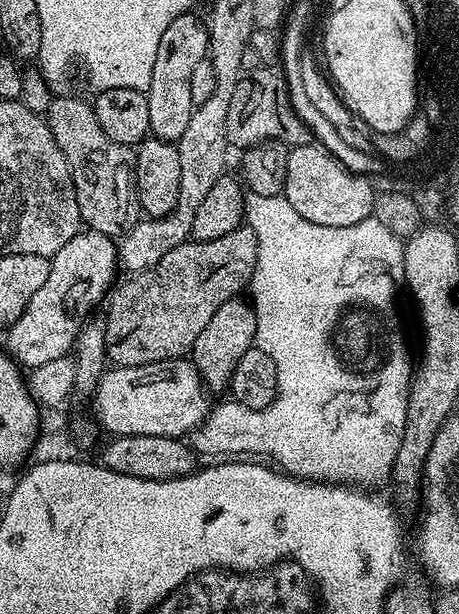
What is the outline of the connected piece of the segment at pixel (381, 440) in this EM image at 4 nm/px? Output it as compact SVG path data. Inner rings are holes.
M248 193L244 199L244 219L246 224L252 228L258 239L258 263L254 267L254 275L250 286L250 304L256 313L256 340L255 348L266 351L270 359L274 359L278 387L276 398L270 407L265 409L251 409L242 407L242 403L225 399L221 405L213 404L208 412L207 418L192 430L190 434L190 445L197 454L209 453L209 458L224 459L229 455L255 455L257 458L268 457L281 470L294 477L307 479L309 481L327 481L329 483L347 483L353 487L376 487L379 481L387 482L392 475L394 459L398 455L398 447L402 443L402 431L406 427L406 403L408 402L408 384L412 381L413 362L410 360L410 353L396 353L392 357L392 365L380 373L380 377L348 377L340 365L336 365L336 357L332 357L332 348L328 345L329 329L332 329L333 322L336 322L338 315L344 308L352 304L363 305L369 297L375 299L375 303L383 304L394 289L396 279L404 279L404 248L405 242L398 235L394 235L386 226L378 223L373 216L362 219L362 223L354 223L354 227L322 227L318 223L310 223L310 219L302 219L294 207L284 196L271 197L270 195L254 195Z

